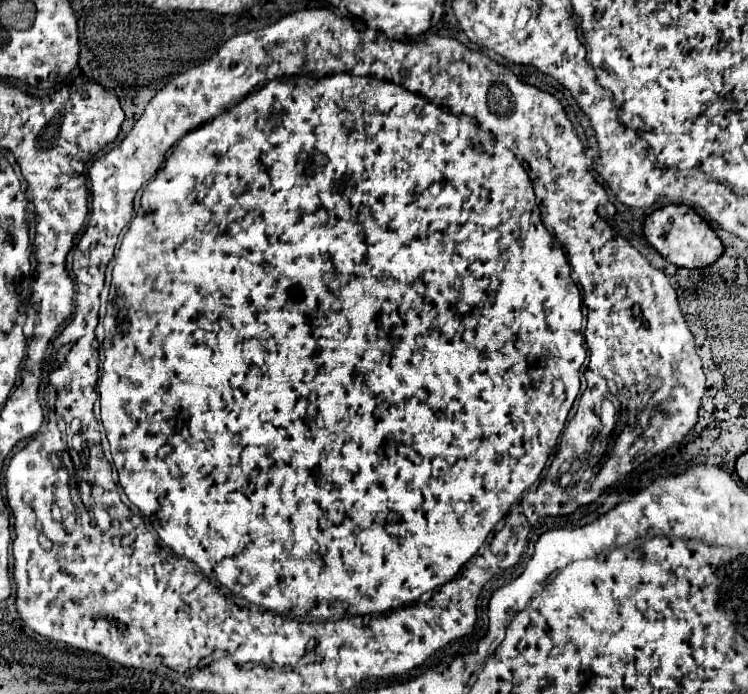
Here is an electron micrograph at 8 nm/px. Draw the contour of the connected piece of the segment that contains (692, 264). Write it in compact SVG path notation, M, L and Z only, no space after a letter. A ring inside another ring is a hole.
M664 206L652 212L644 224L646 240L672 264L682 268L704 268L716 262L714 258L724 252L724 244L712 230L712 226L696 214L690 206Z

